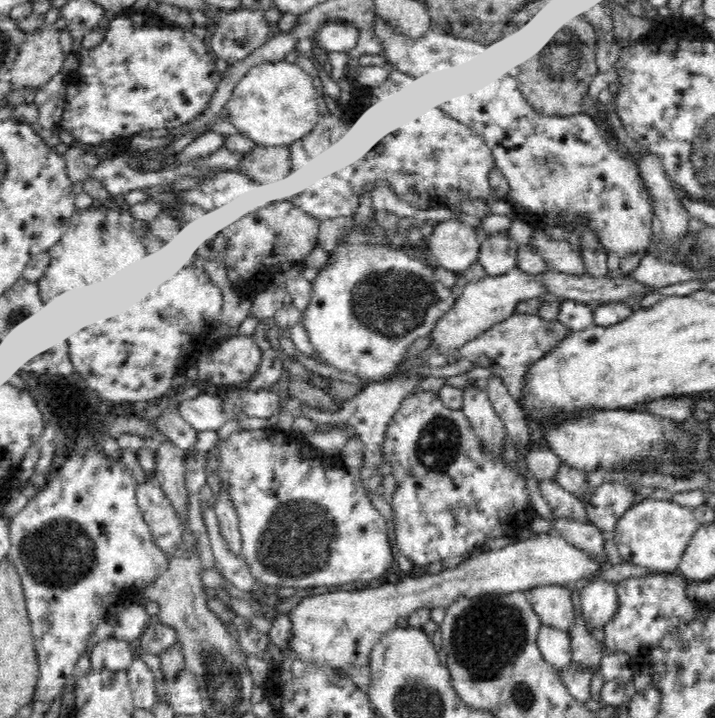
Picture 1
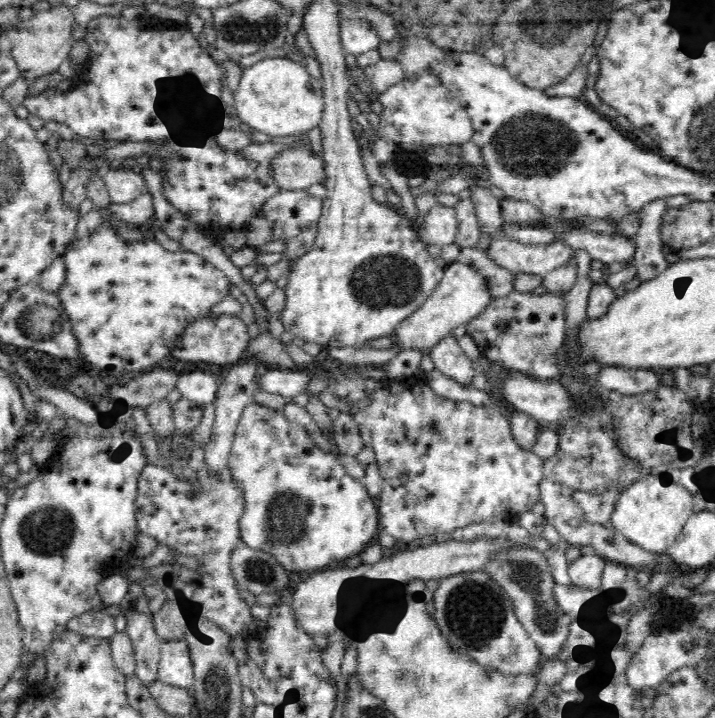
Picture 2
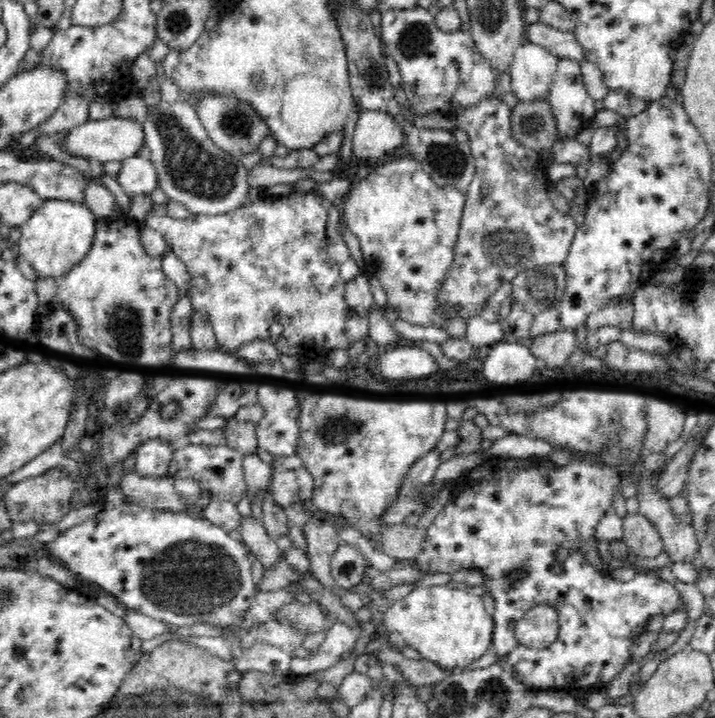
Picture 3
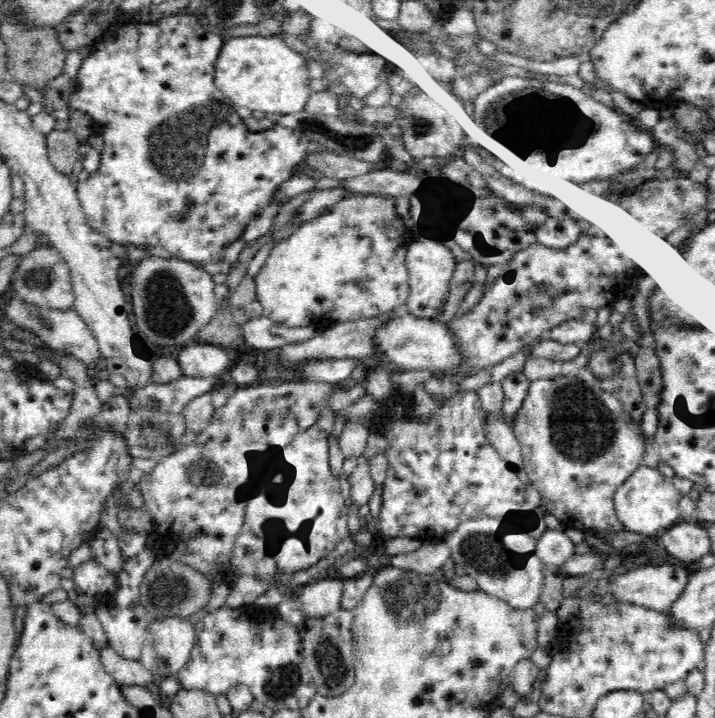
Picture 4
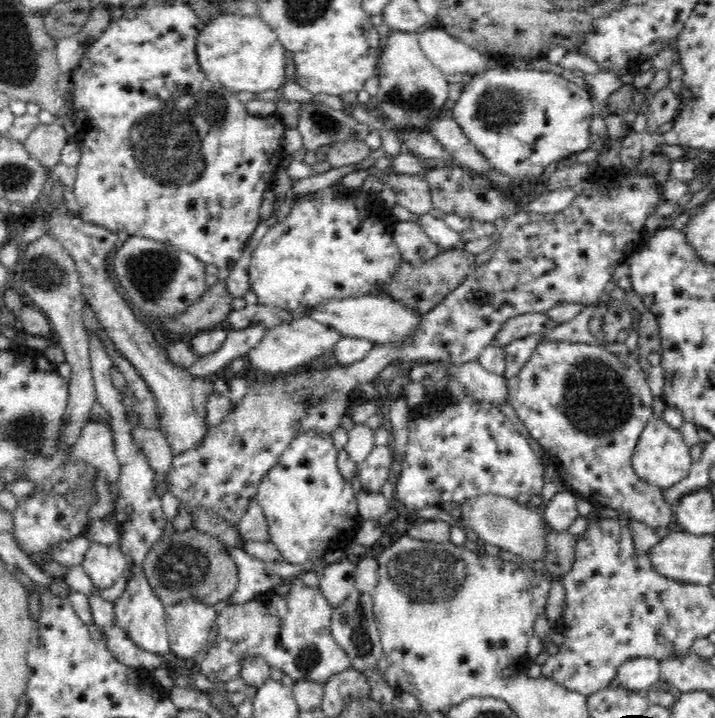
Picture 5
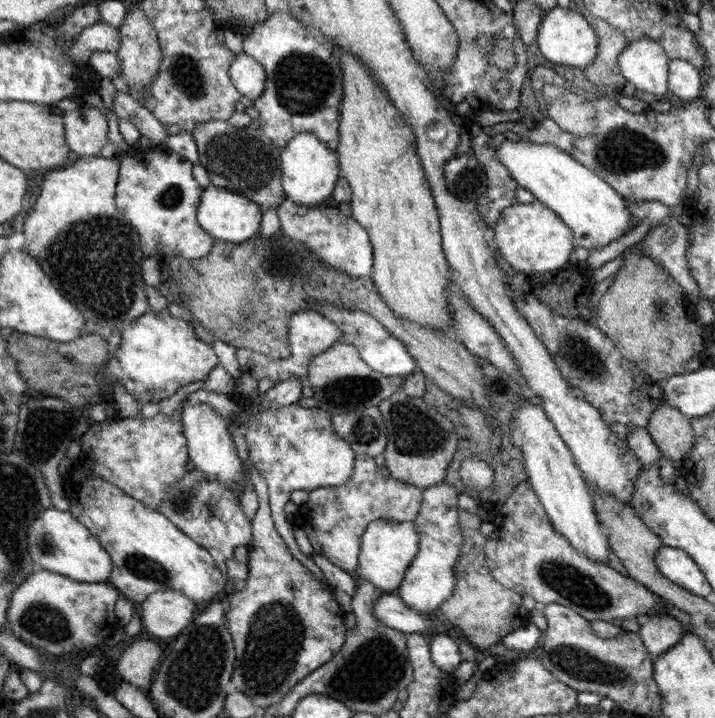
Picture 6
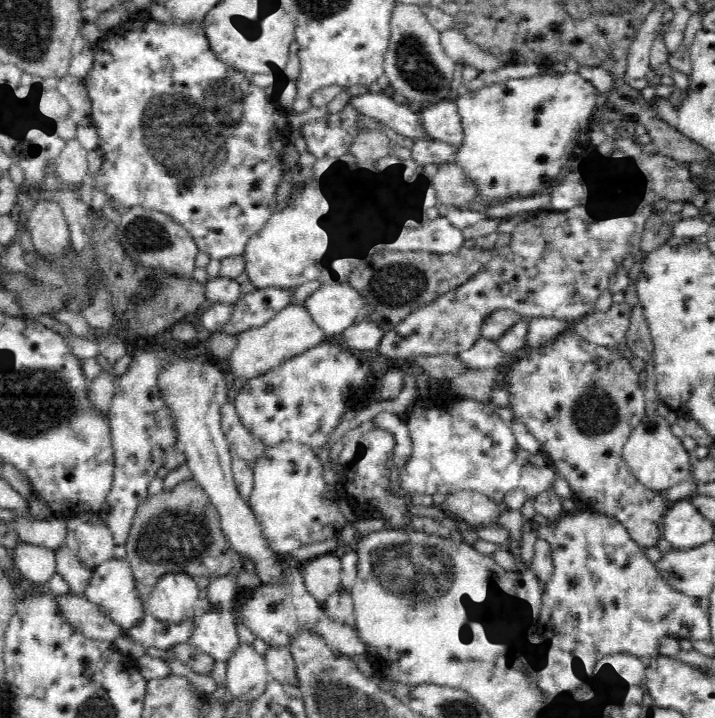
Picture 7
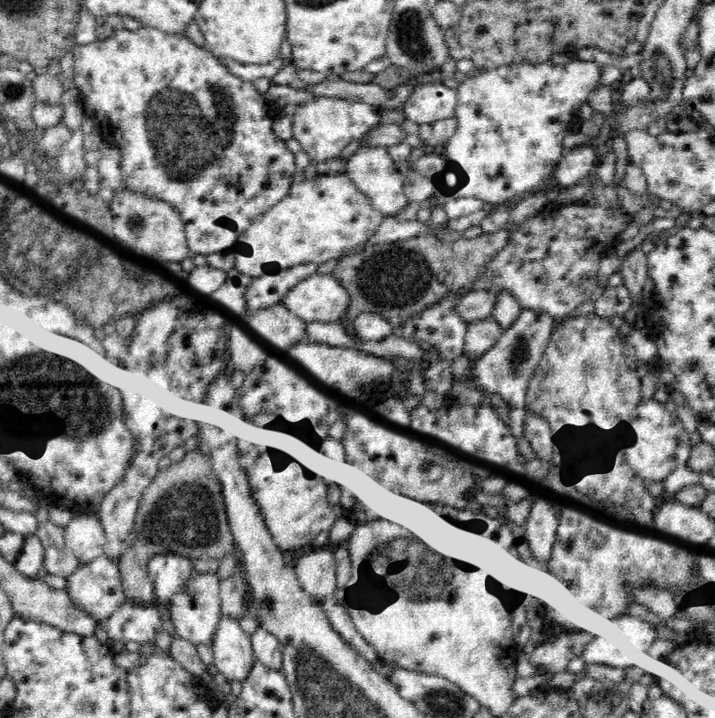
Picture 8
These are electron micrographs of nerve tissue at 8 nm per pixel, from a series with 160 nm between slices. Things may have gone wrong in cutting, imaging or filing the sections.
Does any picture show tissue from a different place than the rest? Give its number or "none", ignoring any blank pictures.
6

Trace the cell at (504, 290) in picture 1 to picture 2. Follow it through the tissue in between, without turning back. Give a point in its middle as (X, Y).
(461, 297)

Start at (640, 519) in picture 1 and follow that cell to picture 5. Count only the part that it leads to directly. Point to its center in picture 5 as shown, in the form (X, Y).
(662, 458)

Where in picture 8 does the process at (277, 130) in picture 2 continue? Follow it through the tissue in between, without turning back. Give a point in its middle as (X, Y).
(245, 18)

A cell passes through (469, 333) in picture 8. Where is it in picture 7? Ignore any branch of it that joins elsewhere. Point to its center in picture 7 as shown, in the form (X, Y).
(485, 354)

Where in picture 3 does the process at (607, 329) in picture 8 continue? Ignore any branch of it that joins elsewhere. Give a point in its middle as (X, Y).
(122, 305)

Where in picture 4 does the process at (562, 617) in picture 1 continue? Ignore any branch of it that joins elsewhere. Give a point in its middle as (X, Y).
(654, 587)

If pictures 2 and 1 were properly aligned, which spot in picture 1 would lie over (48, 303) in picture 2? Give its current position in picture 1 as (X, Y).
(36, 285)

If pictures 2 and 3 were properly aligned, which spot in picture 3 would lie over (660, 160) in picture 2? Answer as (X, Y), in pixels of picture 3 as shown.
(60, 555)

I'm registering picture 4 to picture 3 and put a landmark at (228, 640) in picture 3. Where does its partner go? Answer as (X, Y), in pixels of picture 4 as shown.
(497, 71)

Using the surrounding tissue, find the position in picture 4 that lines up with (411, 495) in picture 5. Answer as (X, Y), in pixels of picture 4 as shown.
(394, 510)

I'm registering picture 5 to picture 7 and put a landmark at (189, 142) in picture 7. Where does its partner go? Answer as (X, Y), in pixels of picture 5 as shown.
(177, 152)

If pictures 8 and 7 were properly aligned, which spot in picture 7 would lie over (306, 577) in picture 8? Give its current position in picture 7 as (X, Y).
(308, 574)

